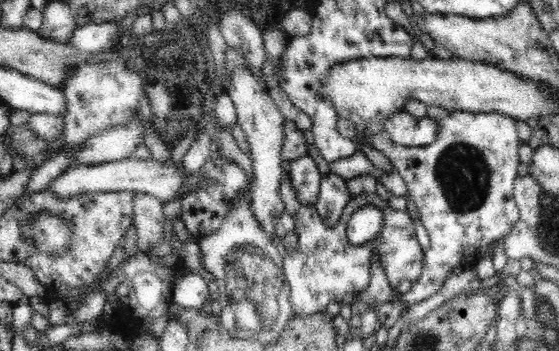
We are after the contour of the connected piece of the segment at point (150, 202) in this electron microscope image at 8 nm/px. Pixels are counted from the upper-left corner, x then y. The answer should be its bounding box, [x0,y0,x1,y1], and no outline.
[133,193,164,255]

